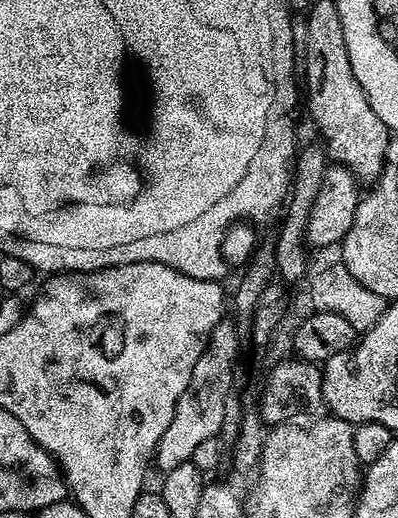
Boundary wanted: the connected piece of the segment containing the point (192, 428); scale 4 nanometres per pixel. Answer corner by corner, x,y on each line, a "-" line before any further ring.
228,317
221,319
220,324
209,333
208,344
202,357
198,357
198,365
194,365
190,384
175,405
175,413
171,418
170,427
160,438
154,463
155,466
157,463
161,472
189,462
194,449
198,445
202,445
202,441
217,438
220,434
223,401
226,398
226,393
230,392
232,371
238,367
236,358
240,355
240,335
236,332
236,327
230,319

